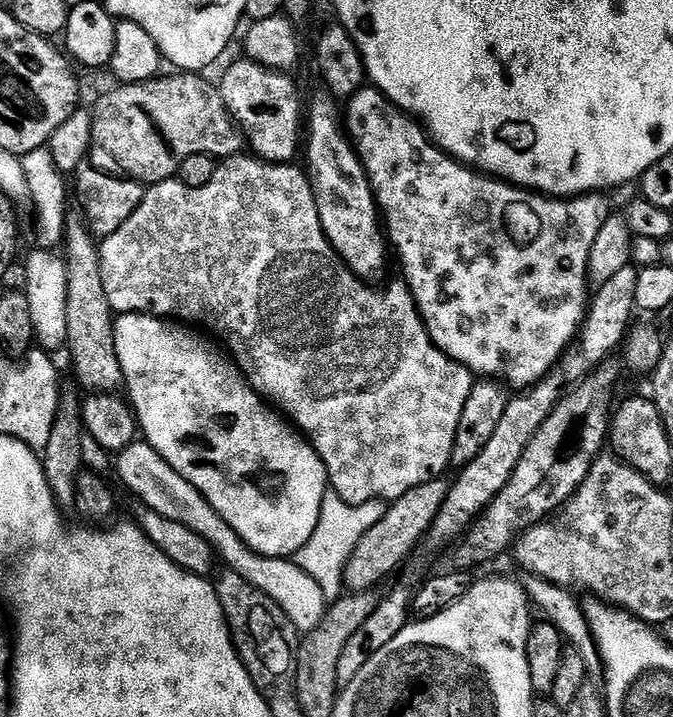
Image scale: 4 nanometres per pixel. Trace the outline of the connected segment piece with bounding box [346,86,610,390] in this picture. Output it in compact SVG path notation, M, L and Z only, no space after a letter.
M364 86L352 93L354 93L352 101L348 104L346 136L368 174L368 182L372 186L387 239L391 247L392 244L396 247L396 256L400 259L401 270L404 271L402 280L412 292L417 310L424 320L428 338L449 358L467 367L477 377L495 378L509 389L516 388L512 390L527 390L532 385L539 384L548 375L548 371L560 361L561 356L572 347L580 335L580 329L584 326L584 318L588 315L590 303L588 259L591 256L592 243L610 215L607 195L585 194L575 198L557 198L510 184L507 180L489 178L461 164L459 160L453 160L448 153L441 152L427 131L415 119L401 112L379 88Z

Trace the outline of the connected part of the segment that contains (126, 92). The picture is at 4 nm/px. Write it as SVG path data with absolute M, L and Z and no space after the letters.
M161 74L156 77L155 80L147 80L146 82L138 82L137 84L120 84L116 86L113 92L108 92L100 101L96 104L96 109L91 109L90 115L92 118L92 142L98 149L101 148L118 167L119 171L123 173L125 177L133 180L140 181L145 186L151 186L158 183L162 183L164 180L171 180L180 171L180 167L183 165L183 160L190 158L191 155L206 155L213 158L227 158L237 155L241 151L241 144L243 146L244 140L242 137L241 129L237 123L233 120L229 114L228 109L223 104L222 98L217 92L217 85L215 83L207 84L203 80L203 75L200 74L176 74L180 76L167 76L167 74Z

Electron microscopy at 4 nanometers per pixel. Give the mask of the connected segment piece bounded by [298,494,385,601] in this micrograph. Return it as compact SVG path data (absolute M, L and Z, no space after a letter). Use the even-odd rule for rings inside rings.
M335 494L325 495L322 510L318 518L318 526L314 534L310 534L310 542L302 546L298 553L300 568L314 578L321 587L322 594L329 601L339 600L344 588L344 567L358 542L384 516L385 505L381 501L365 504L348 504Z

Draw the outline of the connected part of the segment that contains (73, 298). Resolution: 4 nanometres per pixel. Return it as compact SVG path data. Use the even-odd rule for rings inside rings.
M79 218L65 221L65 239L63 247L66 248L64 261L67 270L67 308L66 324L67 338L66 350L69 350L72 364L76 372L75 381L81 389L100 394L114 394L124 384L124 372L121 370L120 359L117 358L116 332L114 313L105 296L100 268L99 247L95 237L92 236L88 226Z

